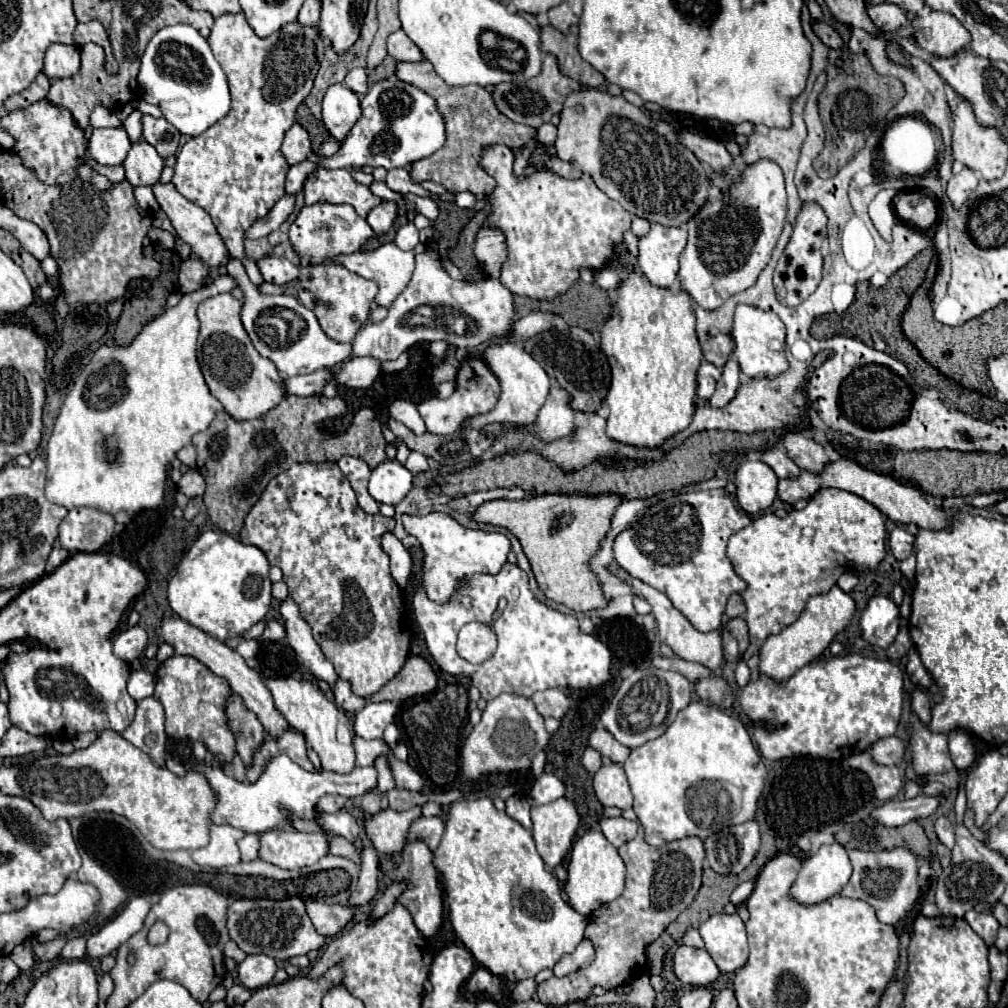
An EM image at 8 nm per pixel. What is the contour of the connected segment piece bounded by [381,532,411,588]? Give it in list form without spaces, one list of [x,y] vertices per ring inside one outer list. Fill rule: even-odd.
[[[385,532],[381,536],[381,548],[391,558],[391,574],[395,578],[395,582],[401,588],[405,588],[409,582],[409,576],[411,576],[411,556],[409,556],[407,548],[391,532]]]

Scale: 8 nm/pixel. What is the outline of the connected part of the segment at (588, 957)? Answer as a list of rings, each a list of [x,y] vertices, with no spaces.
[[[581,940],[581,944],[575,948],[575,952],[563,956],[563,958],[557,962],[557,966],[553,968],[553,972],[555,972],[557,978],[569,976],[569,974],[573,974],[573,972],[577,972],[577,970],[589,966],[589,964],[593,962],[593,958],[595,958],[595,950],[593,950],[591,942]]]

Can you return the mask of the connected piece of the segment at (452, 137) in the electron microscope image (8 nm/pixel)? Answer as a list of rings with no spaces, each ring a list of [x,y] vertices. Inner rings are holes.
[[[427,60],[421,62],[399,62],[395,76],[401,82],[413,84],[419,90],[431,94],[435,98],[435,106],[441,112],[445,120],[445,134],[447,140],[443,148],[439,148],[435,154],[413,162],[411,178],[413,182],[433,180],[449,188],[451,192],[473,192],[473,194],[485,194],[489,196],[495,188],[495,180],[481,170],[479,166],[479,154],[483,146],[487,144],[505,144],[509,148],[519,148],[527,144],[533,138],[535,128],[511,122],[507,116],[503,116],[495,104],[491,94],[483,86],[447,86],[433,70],[433,66]]]

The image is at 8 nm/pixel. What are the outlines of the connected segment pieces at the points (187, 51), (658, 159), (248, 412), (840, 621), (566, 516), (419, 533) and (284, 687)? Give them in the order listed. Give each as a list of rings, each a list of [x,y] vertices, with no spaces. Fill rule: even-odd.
[[[187,24],[165,26],[149,40],[141,56],[137,82],[143,90],[141,98],[159,106],[165,120],[187,136],[199,136],[219,122],[229,110],[227,76],[213,58],[207,40]],[[189,60],[197,60],[201,64],[189,64]]]
[[[583,88],[571,92],[563,104],[559,120],[559,136],[555,142],[557,156],[571,162],[583,174],[589,174],[597,188],[609,198],[617,200],[627,212],[647,218],[649,222],[663,222],[665,226],[685,224],[691,214],[707,200],[707,172],[701,162],[689,152],[675,134],[675,128],[663,120],[647,118],[641,108],[629,104],[623,96],[613,96],[597,88]]]
[[[219,294],[199,304],[197,318],[201,322],[201,330],[197,358],[211,394],[223,404],[223,408],[235,420],[253,420],[281,402],[285,396],[283,378],[279,376],[279,370],[275,370],[275,364],[255,350],[241,324],[239,312],[241,302],[233,294]]]
[[[833,586],[827,594],[809,598],[803,614],[793,624],[789,624],[779,634],[769,636],[765,640],[765,644],[761,646],[759,672],[783,682],[791,674],[795,674],[799,668],[803,668],[805,664],[821,656],[823,650],[831,644],[831,640],[847,628],[853,616],[855,616],[855,600],[837,586]]]
[[[541,494],[527,500],[485,502],[473,516],[477,522],[503,526],[519,538],[547,598],[575,612],[589,612],[609,604],[589,562],[599,552],[621,498],[621,494]]]
[[[433,510],[423,516],[403,514],[401,520],[407,534],[419,540],[425,554],[421,588],[425,590],[427,598],[439,604],[450,600],[450,594],[455,592],[463,578],[471,578],[473,574],[497,574],[511,552],[511,540],[503,532],[465,528],[447,512]]]
[[[269,678],[267,688],[273,696],[277,712],[287,720],[287,724],[305,736],[307,744],[319,754],[323,770],[335,770],[335,772],[347,772],[355,768],[355,752],[353,752],[353,726],[351,720],[341,712],[331,700],[325,698],[325,694],[319,690],[319,686],[311,678]]]

